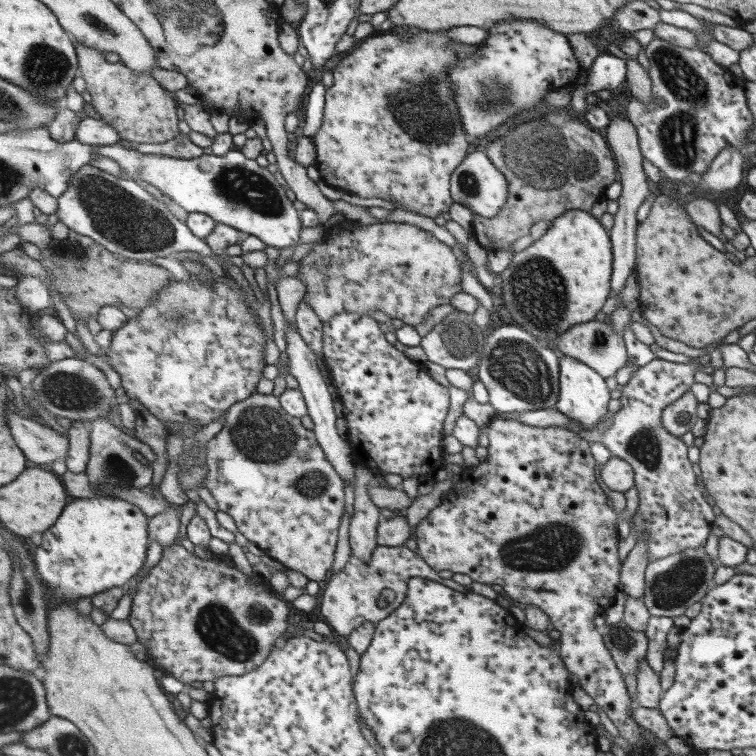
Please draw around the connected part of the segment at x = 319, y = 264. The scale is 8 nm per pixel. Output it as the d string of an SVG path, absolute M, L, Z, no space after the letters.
M347 221L341 224L338 235L325 233L324 238L315 242L297 265L297 276L307 283L307 296L303 300L315 309L323 322L337 314L367 315L369 310L380 310L389 318L397 318L404 324L420 329L433 308L441 304L451 305L451 298L463 293L463 269L470 268L468 263L457 258L447 243L413 224L380 223L365 227Z

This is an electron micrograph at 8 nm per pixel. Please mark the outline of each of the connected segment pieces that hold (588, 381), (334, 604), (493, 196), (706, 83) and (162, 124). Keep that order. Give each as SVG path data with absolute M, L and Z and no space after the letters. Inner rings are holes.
M563 355L560 358L560 397L556 408L559 412L567 414L573 423L582 430L589 431L603 420L603 416L609 412L609 400L611 391L607 388L607 382L597 370L587 366L585 362Z
M377 546L373 555L374 558L371 563L361 562L354 555L351 555L345 567L332 575L323 592L320 613L324 616L326 623L331 625L336 636L349 638L351 632L355 628L359 628L365 621L371 621L377 626L377 623L389 617L406 600L407 592L409 592L408 583L413 577L441 582L453 590L464 593L471 591L471 588L461 586L451 579L441 578L430 564L407 546ZM387 588L393 590L396 597L386 607L381 608L379 598L381 598L383 590L387 590Z
M484 151L469 153L462 164L458 166L452 177L452 194L454 202L469 207L474 214L483 217L495 217L503 206L507 205L510 193L509 180Z
M654 37L643 50L648 62L648 78L651 84L650 94L655 100L661 100L661 105L651 105L636 101L633 95L625 110L627 119L637 131L638 148L642 158L651 166L659 169L665 177L682 181L689 174L698 177L703 174L710 162L729 144L735 148L746 148L746 163L751 159L751 144L747 141L747 130L753 126L753 117L747 107L744 95L744 82L730 74L726 67L720 67L710 59L710 56L697 49L689 49Z
M76 41L81 76L92 96L93 108L109 125L115 127L122 139L141 144L159 144L179 136L179 118L175 97L149 73L135 73L122 60L107 62L105 53Z

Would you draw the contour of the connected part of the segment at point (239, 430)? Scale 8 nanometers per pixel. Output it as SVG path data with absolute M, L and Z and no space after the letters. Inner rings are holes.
M253 393L249 398L237 402L227 412L227 423L219 435L207 445L206 461L210 468L207 476L206 486L217 500L218 510L227 512L235 518L240 532L256 546L267 554L271 559L278 561L286 569L295 570L305 574L308 579L321 582L327 578L327 572L331 570L335 562L335 550L339 542L339 528L345 516L345 485L339 472L327 461L322 445L318 442L314 430L309 430L302 424L302 418L289 414L280 402L280 397L270 394Z

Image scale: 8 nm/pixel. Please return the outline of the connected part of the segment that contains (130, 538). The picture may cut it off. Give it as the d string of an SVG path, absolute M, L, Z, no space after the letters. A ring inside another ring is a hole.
M96 497L89 499L77 499L73 500L72 504L67 506L62 513L62 516L59 517L59 520L49 530L43 533L42 542L35 551L34 562L36 563L36 570L38 571L38 574L41 576L44 586L47 588L50 605L60 603L74 604L81 600L81 598L93 598L93 596L99 592L105 592L105 590L111 590L111 588L115 587L123 588L125 585L130 584L130 582L140 574L140 571L146 565L150 544L149 516L147 516L141 508L119 498L115 498L114 500Z

